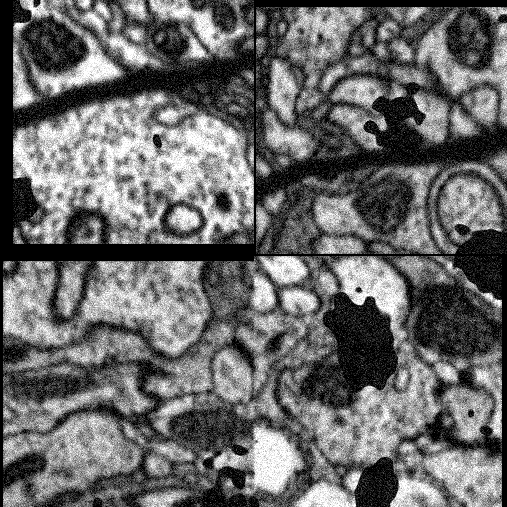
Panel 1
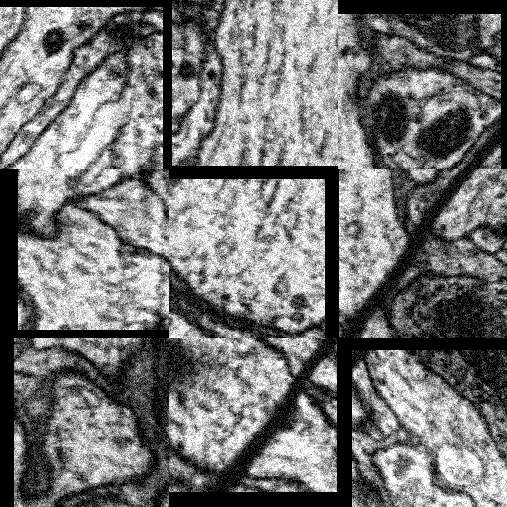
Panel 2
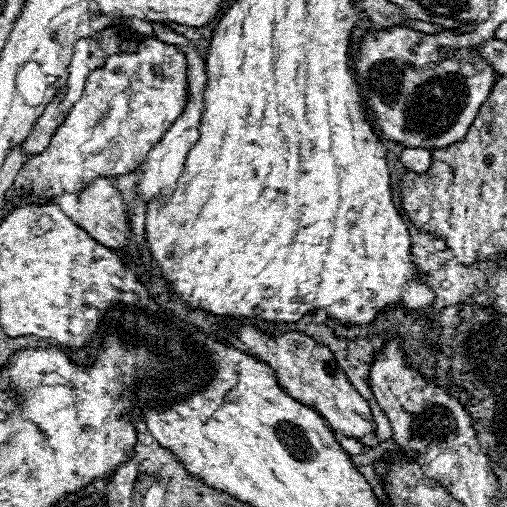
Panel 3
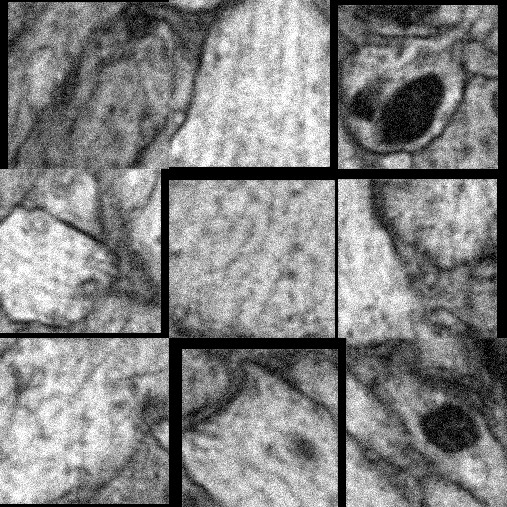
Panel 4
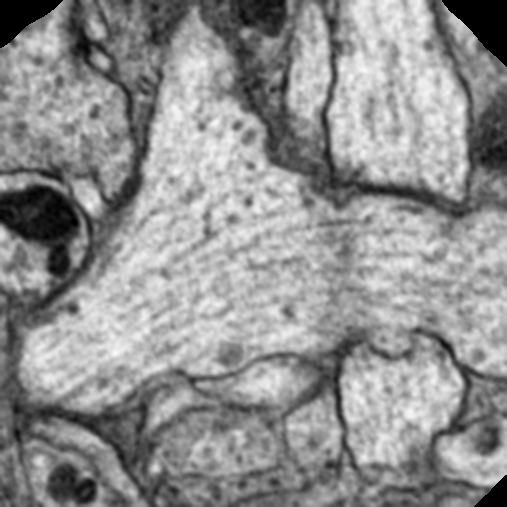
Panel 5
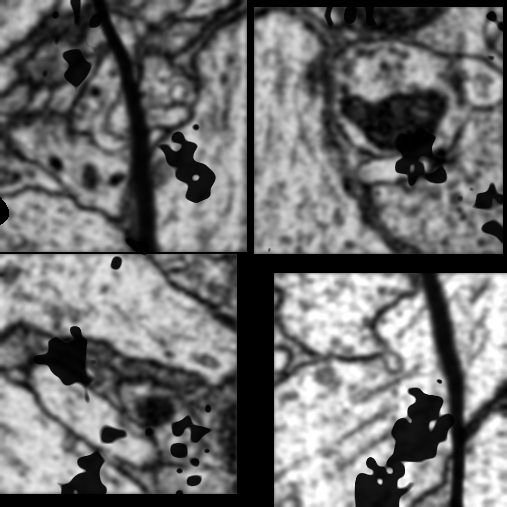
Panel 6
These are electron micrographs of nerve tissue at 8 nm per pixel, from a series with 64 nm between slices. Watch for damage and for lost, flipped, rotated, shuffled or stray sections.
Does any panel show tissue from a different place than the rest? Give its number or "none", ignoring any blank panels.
1

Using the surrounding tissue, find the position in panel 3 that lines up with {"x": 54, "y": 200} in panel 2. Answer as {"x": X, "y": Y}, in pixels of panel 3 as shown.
{"x": 44, "y": 204}

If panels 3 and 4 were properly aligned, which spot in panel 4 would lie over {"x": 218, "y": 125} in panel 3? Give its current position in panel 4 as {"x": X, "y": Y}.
{"x": 206, "y": 112}

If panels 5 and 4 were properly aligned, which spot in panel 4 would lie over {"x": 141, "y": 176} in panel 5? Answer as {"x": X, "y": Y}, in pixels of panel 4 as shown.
{"x": 377, "y": 229}

